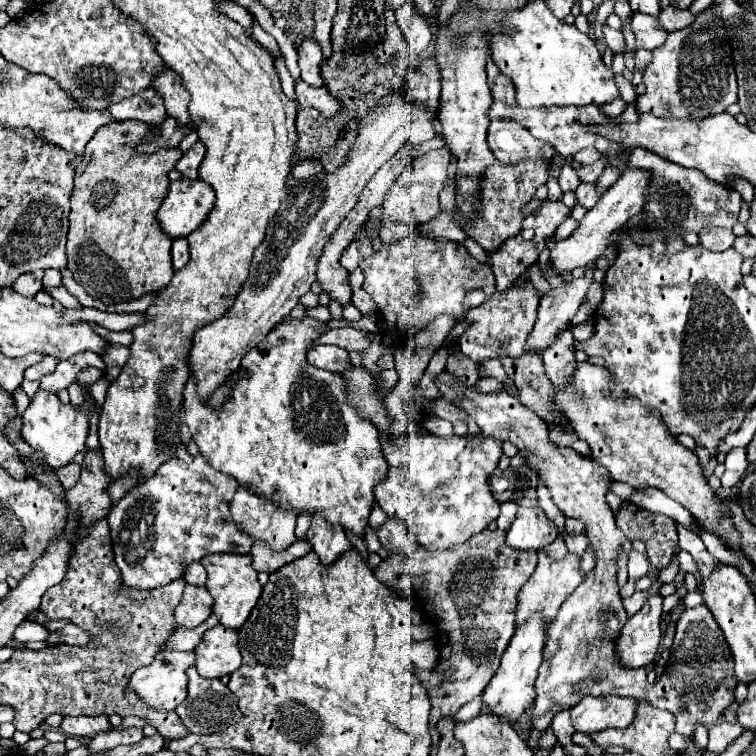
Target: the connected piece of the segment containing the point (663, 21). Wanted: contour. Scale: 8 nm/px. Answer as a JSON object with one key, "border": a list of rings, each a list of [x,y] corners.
{"border":[[[672,6],[662,10],[656,18],[660,28],[664,28],[664,32],[676,32],[680,28],[690,26],[696,20],[696,16],[690,10],[674,10]]]}

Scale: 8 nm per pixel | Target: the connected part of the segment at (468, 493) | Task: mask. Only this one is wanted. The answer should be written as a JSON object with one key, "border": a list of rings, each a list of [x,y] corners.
{"border":[[[408,434],[394,438],[392,442],[382,442],[382,452],[388,460],[388,476],[384,482],[380,482],[374,490],[376,504],[388,514],[388,518],[400,518],[406,526],[406,532],[426,550],[448,550],[454,544],[466,542],[470,536],[482,532],[492,520],[500,514],[500,504],[494,500],[490,488],[488,488],[488,476],[498,466],[498,460],[502,456],[502,444],[484,436],[466,436],[466,438],[438,438],[432,434],[414,436]]]}

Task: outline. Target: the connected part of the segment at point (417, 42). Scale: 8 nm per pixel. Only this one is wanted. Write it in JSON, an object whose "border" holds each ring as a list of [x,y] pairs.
{"border":[[[404,4],[400,8],[396,8],[396,18],[398,18],[398,24],[404,32],[404,38],[410,46],[410,50],[414,54],[420,54],[424,52],[430,42],[432,42],[432,26],[430,22],[424,18],[424,16],[418,16],[412,8],[412,4]]]}

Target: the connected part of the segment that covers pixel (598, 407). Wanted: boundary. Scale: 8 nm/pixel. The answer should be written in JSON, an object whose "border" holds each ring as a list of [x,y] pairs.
{"border":[[[580,362],[572,380],[572,388],[582,390],[584,398],[568,392],[556,392],[556,404],[568,414],[570,428],[588,442],[592,458],[598,464],[604,464],[616,482],[626,482],[632,488],[660,488],[664,494],[672,496],[672,500],[680,502],[688,512],[692,512],[700,528],[716,532],[716,536],[720,536],[728,548],[742,550],[740,534],[736,534],[730,512],[724,500],[708,484],[708,478],[704,478],[698,456],[692,450],[680,446],[668,434],[660,414],[640,404],[640,400],[616,400],[614,396],[610,400],[604,398],[602,390],[610,390],[610,384],[612,374],[606,368]]]}

